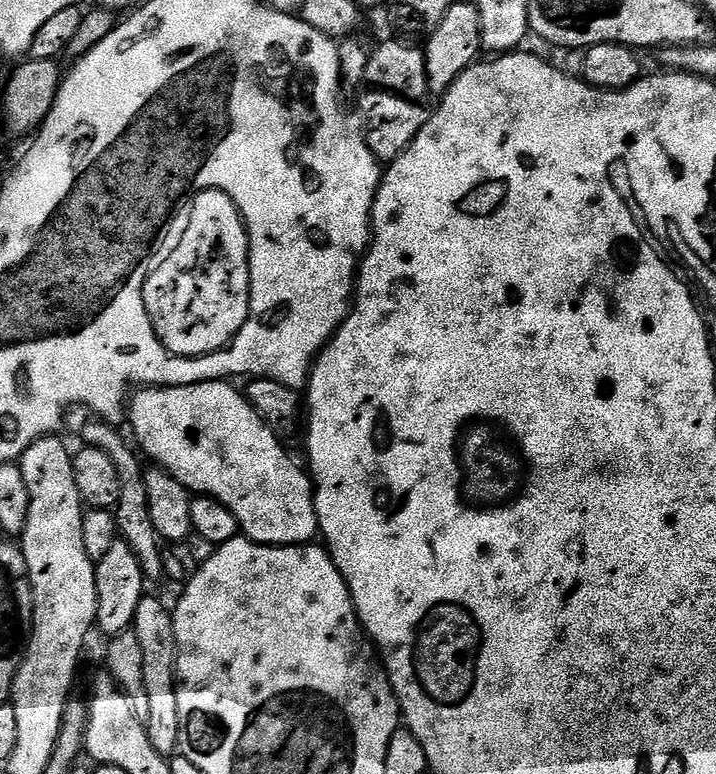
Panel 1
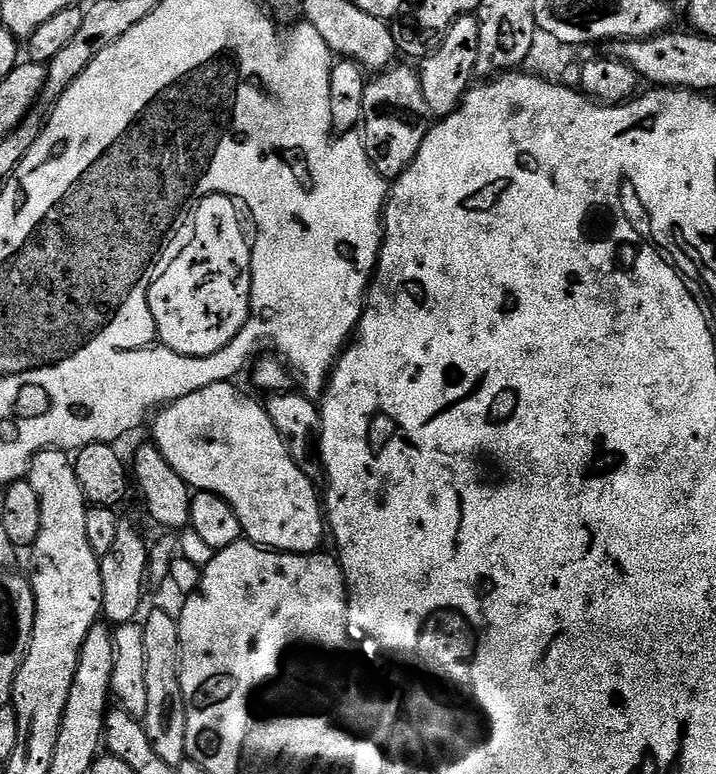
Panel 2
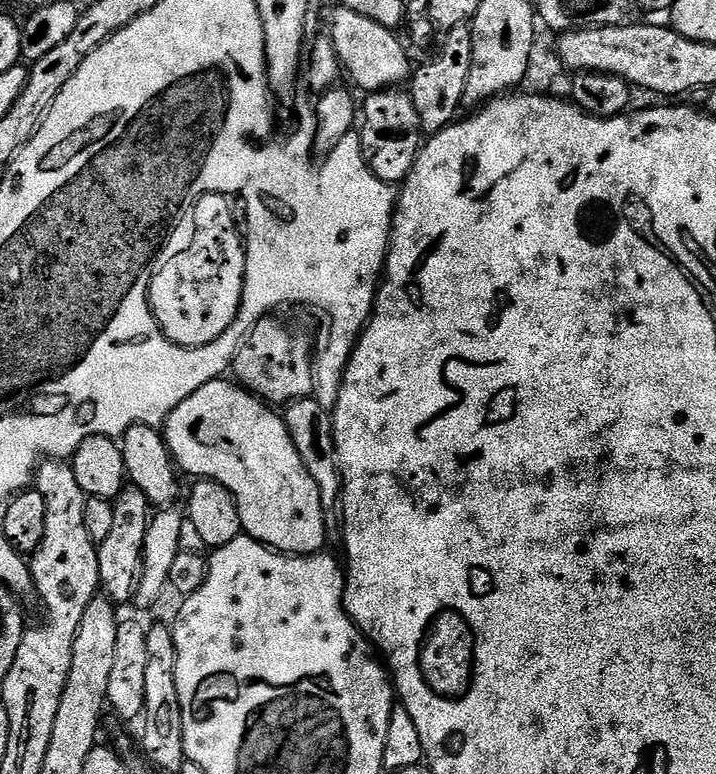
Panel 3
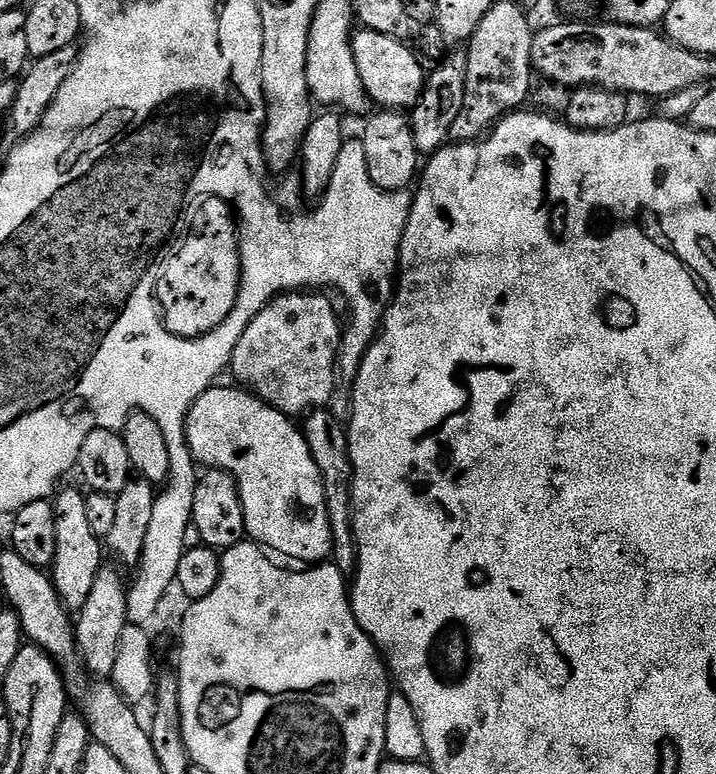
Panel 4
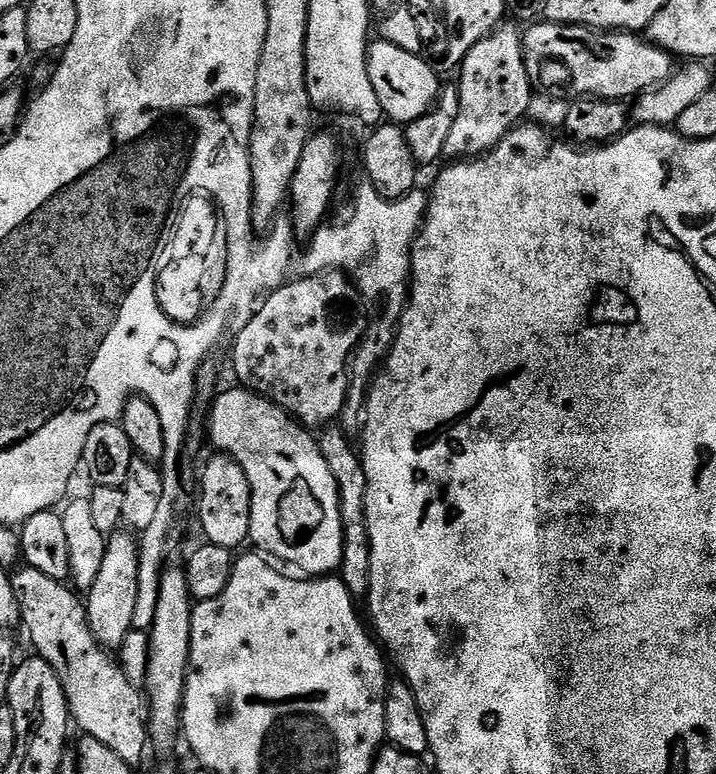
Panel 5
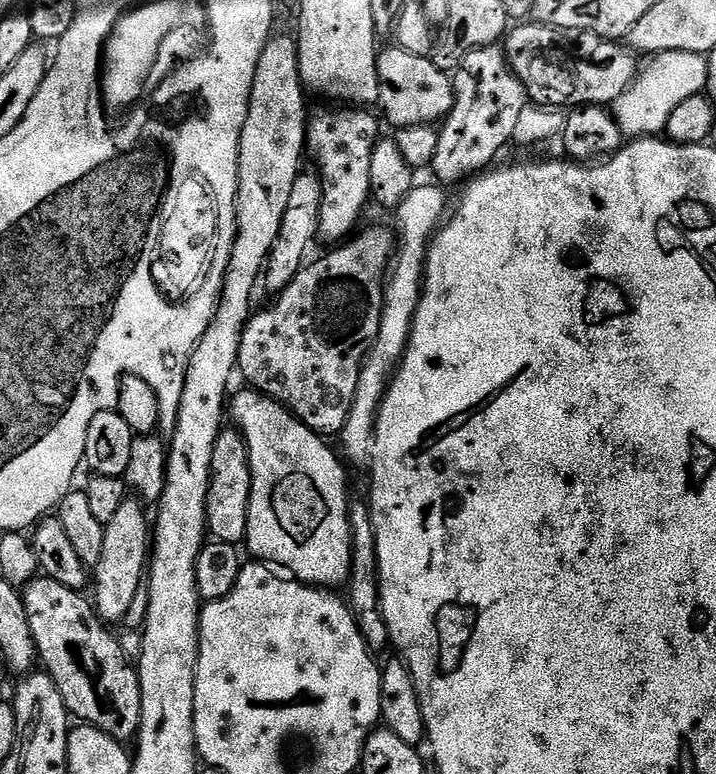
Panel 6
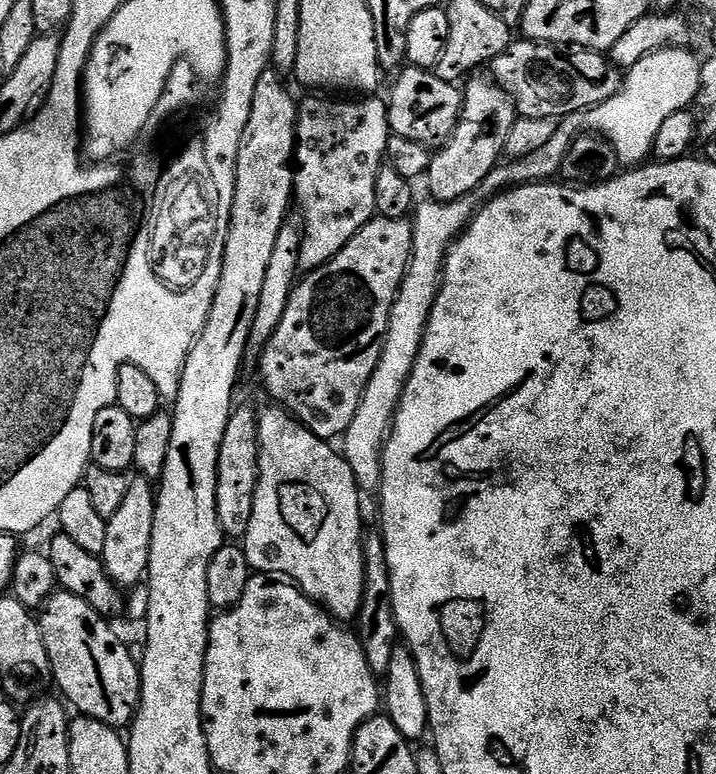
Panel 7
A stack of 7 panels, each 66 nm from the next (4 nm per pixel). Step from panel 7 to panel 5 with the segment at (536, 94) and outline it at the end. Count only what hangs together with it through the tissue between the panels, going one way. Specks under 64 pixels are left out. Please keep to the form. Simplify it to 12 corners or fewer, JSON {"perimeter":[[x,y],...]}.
{"perimeter":[[523,29],[533,89],[631,101],[674,75],[643,35]]}

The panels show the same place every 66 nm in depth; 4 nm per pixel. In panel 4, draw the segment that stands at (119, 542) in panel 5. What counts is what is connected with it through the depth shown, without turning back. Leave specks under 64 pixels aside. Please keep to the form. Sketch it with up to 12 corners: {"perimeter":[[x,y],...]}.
{"perimeter":[[101,567],[74,620],[76,649],[111,677],[129,623],[126,580]]}

